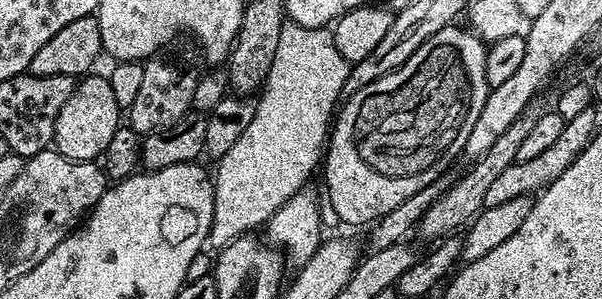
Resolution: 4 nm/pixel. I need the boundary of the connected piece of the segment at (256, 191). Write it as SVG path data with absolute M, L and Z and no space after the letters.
M284 20L280 42L277 43L277 55L273 58L267 84L258 94L253 119L249 127L245 127L245 135L241 135L241 139L233 143L233 148L218 158L216 165L219 166L213 169L215 210L209 238L212 250L224 249L239 237L248 236L258 225L259 228L266 226L270 217L310 182L307 180L311 172L320 168L329 141L329 126L343 97L348 72L349 62L343 58L341 51L337 51L337 43L333 43L330 28L310 29L301 27L293 20Z

